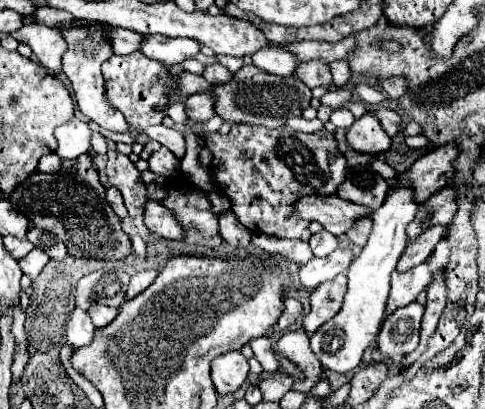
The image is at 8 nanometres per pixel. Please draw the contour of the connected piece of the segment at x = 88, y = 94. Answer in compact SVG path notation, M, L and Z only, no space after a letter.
M89 26L87 30L65 30L63 32L65 42L69 44L67 52L63 54L63 72L71 80L79 110L93 120L101 130L109 132L127 132L127 122L121 112L117 112L107 100L103 90L103 76L101 76L101 64L111 58L111 46L107 46L107 38L103 38L101 26Z

